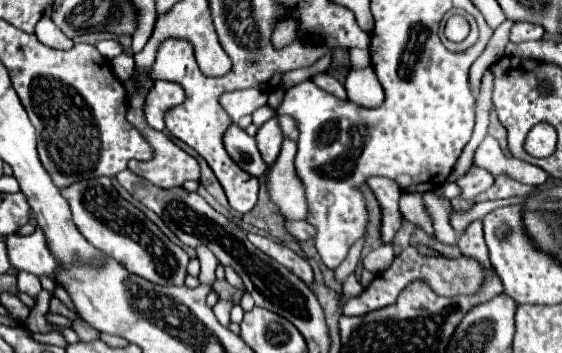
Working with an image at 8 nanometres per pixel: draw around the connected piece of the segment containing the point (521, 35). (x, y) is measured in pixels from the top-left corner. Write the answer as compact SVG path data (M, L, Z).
M517 22L511 30L511 40L513 42L525 42L525 40L541 40L545 30L541 26L533 26L529 22Z

